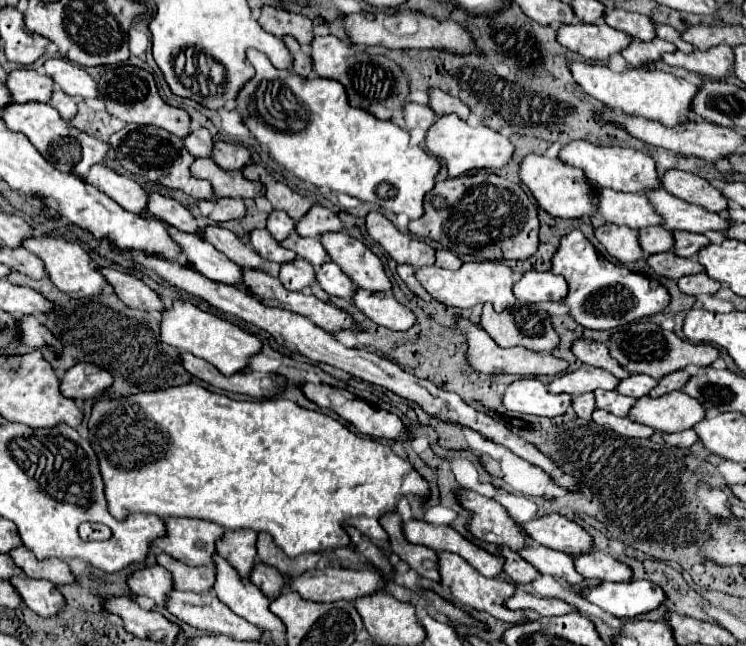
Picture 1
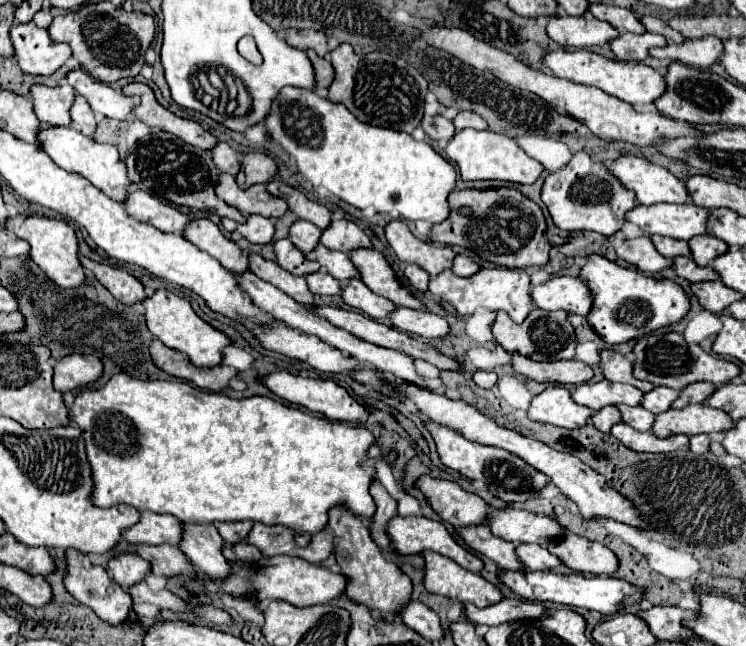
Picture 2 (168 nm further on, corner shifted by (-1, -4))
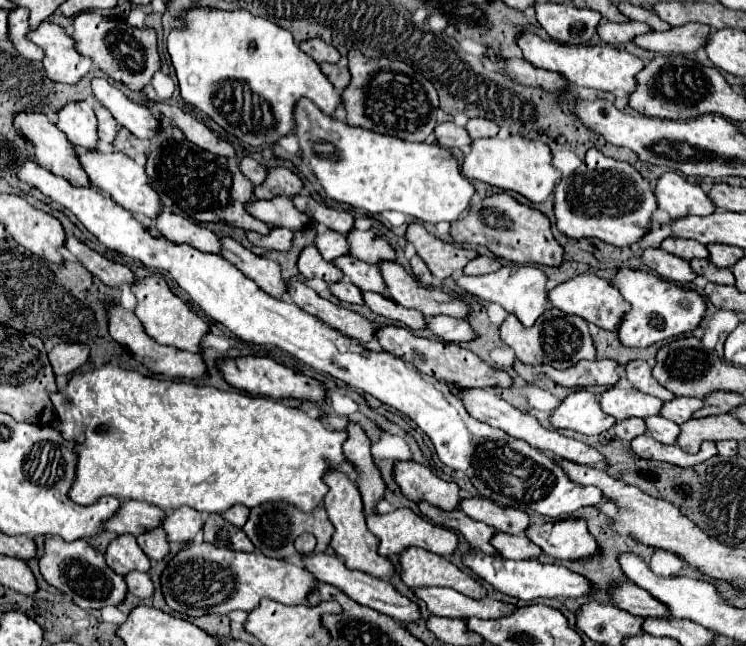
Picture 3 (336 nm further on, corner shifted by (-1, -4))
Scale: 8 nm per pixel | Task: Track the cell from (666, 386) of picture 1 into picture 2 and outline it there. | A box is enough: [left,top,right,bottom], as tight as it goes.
[673,383,715,409]

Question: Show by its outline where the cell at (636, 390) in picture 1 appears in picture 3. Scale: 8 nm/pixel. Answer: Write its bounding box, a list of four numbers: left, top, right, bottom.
[661,397,701,425]

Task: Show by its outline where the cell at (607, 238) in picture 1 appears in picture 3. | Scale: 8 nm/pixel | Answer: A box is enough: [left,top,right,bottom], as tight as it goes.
[641,249,697,283]

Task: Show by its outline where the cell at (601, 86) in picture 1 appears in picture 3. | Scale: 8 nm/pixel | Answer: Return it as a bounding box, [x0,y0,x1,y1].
[517,33,645,95]

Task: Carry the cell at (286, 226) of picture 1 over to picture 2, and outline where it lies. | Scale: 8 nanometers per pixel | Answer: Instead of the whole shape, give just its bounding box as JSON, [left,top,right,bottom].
[289,221,323,253]

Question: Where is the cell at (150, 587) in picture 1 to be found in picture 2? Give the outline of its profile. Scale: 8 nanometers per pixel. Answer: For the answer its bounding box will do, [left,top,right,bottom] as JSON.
[109,553,151,589]

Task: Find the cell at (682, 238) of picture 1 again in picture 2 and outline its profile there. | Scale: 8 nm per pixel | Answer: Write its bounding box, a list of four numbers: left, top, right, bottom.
[689,235,729,265]

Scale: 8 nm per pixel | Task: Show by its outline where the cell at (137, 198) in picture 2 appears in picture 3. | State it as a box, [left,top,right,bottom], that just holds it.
[153,211,219,253]

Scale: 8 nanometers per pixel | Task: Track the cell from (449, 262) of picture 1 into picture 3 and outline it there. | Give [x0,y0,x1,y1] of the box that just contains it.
[463,257,501,275]

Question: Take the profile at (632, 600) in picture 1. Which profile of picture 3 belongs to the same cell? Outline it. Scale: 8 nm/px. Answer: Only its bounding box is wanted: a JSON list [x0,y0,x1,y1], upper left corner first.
[463,551,593,601]

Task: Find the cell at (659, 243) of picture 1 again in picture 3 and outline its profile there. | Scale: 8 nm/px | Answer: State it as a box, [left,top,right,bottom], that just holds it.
[661,237,707,259]

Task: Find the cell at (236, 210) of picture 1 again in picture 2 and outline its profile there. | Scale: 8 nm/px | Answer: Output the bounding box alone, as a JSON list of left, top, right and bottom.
[233,215,275,245]

